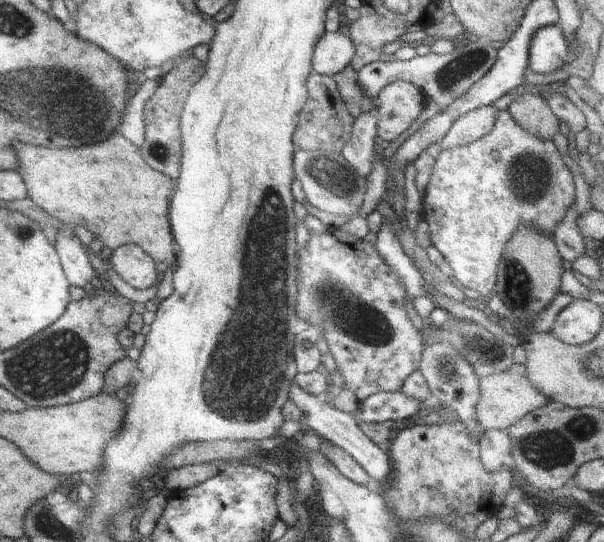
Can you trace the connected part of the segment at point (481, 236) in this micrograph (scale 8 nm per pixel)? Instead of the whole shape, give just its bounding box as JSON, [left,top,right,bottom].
[420,111,576,300]

